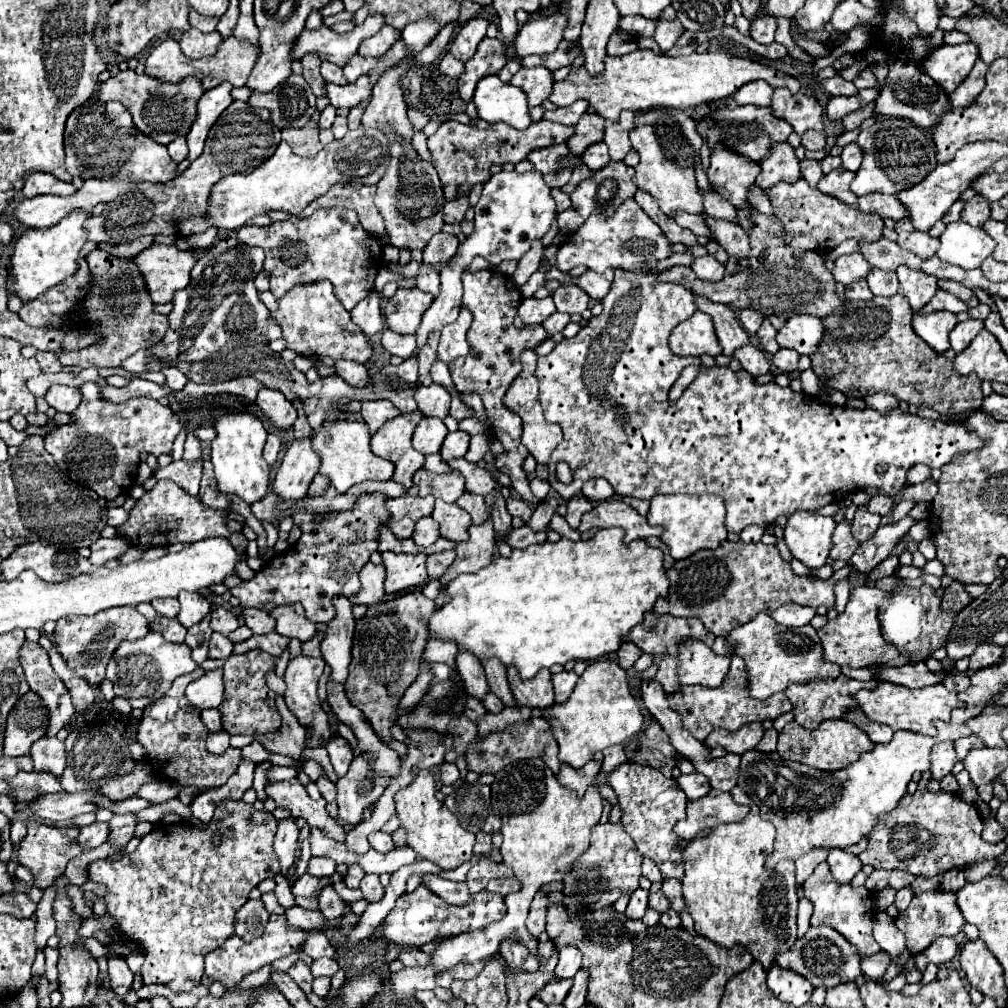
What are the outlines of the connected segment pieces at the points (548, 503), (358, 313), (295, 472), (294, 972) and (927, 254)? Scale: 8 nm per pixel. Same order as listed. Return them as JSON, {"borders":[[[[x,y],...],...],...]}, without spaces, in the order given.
{"borders":[[[[554,497],[542,501],[542,503],[534,509],[534,515],[532,515],[532,519],[528,521],[528,525],[530,525],[534,531],[542,531],[544,527],[548,527],[550,517],[556,513],[556,507],[558,507],[558,499],[554,499]]],[[[372,291],[366,299],[362,299],[352,311],[352,321],[360,327],[360,331],[368,337],[368,339],[376,339],[382,329],[384,329],[384,317],[382,317],[382,309],[380,309],[380,299],[378,293]]],[[[312,437],[294,439],[294,443],[286,449],[274,479],[274,493],[284,497],[284,509],[288,509],[290,503],[306,497],[318,467],[320,457],[312,447]]],[[[298,961],[296,965],[292,965],[292,967],[288,969],[288,975],[300,985],[300,989],[302,989],[306,995],[312,993],[312,981],[314,981],[314,977],[312,977],[312,973],[310,973],[310,967],[308,967],[304,961]]],[[[906,217],[902,221],[896,221],[896,233],[898,233],[898,245],[916,253],[922,259],[930,259],[932,255],[936,255],[940,241],[936,237],[930,237],[926,231],[916,231],[912,227],[912,221]]]]}

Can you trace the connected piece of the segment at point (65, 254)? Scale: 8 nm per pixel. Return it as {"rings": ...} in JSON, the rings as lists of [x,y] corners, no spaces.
{"rings":[[[72,211],[58,225],[48,229],[28,229],[14,245],[12,251],[12,275],[16,283],[8,283],[8,291],[16,293],[22,301],[36,299],[68,275],[78,271],[78,255],[88,241],[88,229],[84,221],[90,217],[86,211]]]}

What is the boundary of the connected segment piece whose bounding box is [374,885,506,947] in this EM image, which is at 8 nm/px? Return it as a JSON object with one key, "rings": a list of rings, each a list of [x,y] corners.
{"rings":[[[420,885],[416,891],[400,895],[400,899],[396,901],[396,907],[384,919],[384,929],[374,933],[374,937],[422,947],[424,943],[432,943],[436,939],[446,939],[452,935],[460,935],[464,931],[484,929],[488,923],[502,919],[504,913],[506,913],[506,905],[502,895],[480,891],[480,893],[474,893],[466,905],[448,905],[436,893]]]}

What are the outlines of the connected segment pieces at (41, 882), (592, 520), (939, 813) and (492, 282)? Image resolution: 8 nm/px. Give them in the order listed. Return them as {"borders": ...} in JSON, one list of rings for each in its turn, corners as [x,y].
{"borders":[[[[28,821],[28,835],[18,845],[18,863],[32,869],[32,873],[36,875],[36,887],[46,889],[48,885],[52,885],[52,881],[64,873],[68,861],[84,853],[82,845],[76,841],[78,835],[78,827],[54,827],[38,821]]],[[[620,499],[612,501],[602,501],[596,505],[592,511],[588,511],[582,517],[582,523],[578,531],[588,531],[590,527],[620,527],[624,529],[624,543],[630,543],[634,539],[644,539],[644,537],[660,537],[662,527],[652,527],[646,517],[638,515],[636,509],[626,505]]],[[[916,791],[914,795],[904,795],[898,803],[898,807],[884,815],[880,819],[880,823],[872,829],[872,833],[868,835],[868,847],[864,853],[860,853],[860,861],[864,865],[872,865],[874,869],[902,869],[902,871],[910,871],[914,875],[924,875],[924,877],[934,877],[936,873],[944,873],[952,867],[966,867],[978,861],[992,861],[1004,855],[1006,851],[1006,843],[996,843],[990,845],[986,841],[982,841],[980,837],[982,833],[982,819],[976,811],[974,805],[962,801],[958,795],[954,793],[946,793],[946,791]]],[[[484,269],[484,271],[476,271],[476,273],[464,273],[462,283],[464,283],[462,307],[466,307],[472,313],[474,321],[472,321],[472,327],[468,329],[470,355],[454,361],[454,365],[450,369],[452,381],[460,393],[470,391],[470,393],[478,393],[482,397],[488,417],[492,419],[492,423],[496,427],[494,437],[500,439],[506,447],[504,453],[496,455],[496,465],[500,467],[502,473],[506,473],[512,479],[514,489],[520,493],[520,497],[524,501],[540,503],[540,499],[534,499],[534,495],[528,487],[526,473],[522,471],[522,463],[528,455],[528,449],[520,443],[520,431],[522,431],[520,415],[516,415],[514,411],[508,411],[508,407],[504,407],[502,399],[504,399],[508,387],[512,385],[512,381],[522,371],[522,363],[520,363],[522,351],[536,349],[548,337],[548,333],[540,325],[530,325],[524,329],[514,327],[512,321],[518,315],[518,305],[522,301],[522,293],[516,287],[516,283],[512,281],[512,277],[508,277],[500,271],[494,271],[494,269]]]]}

